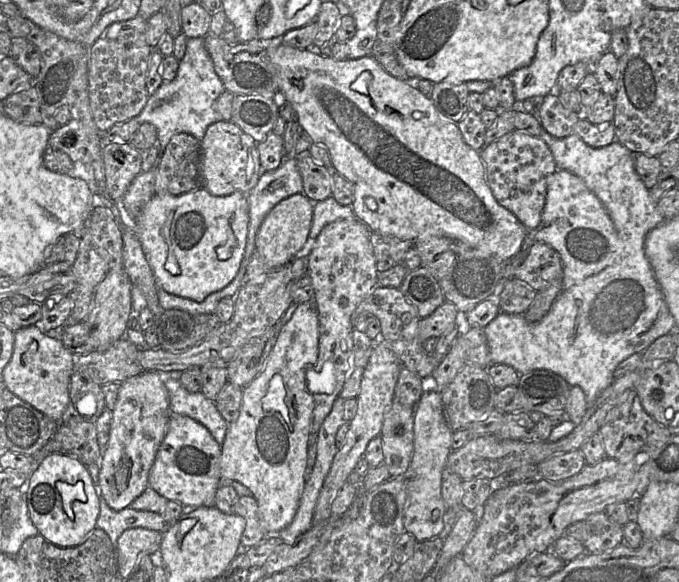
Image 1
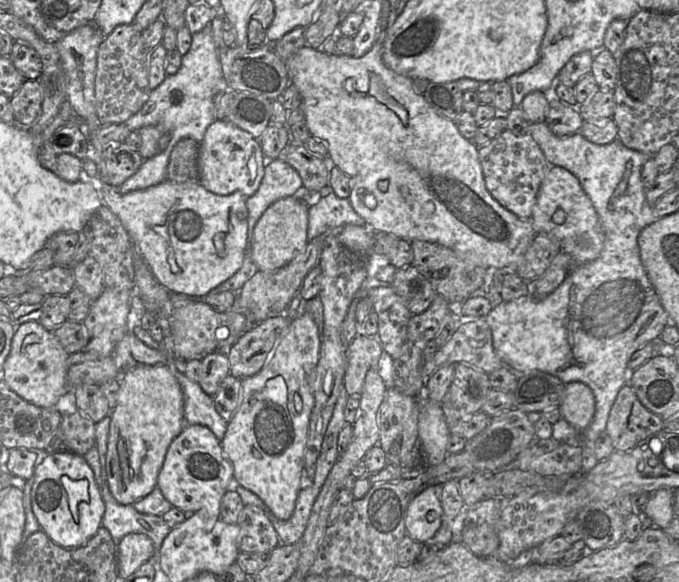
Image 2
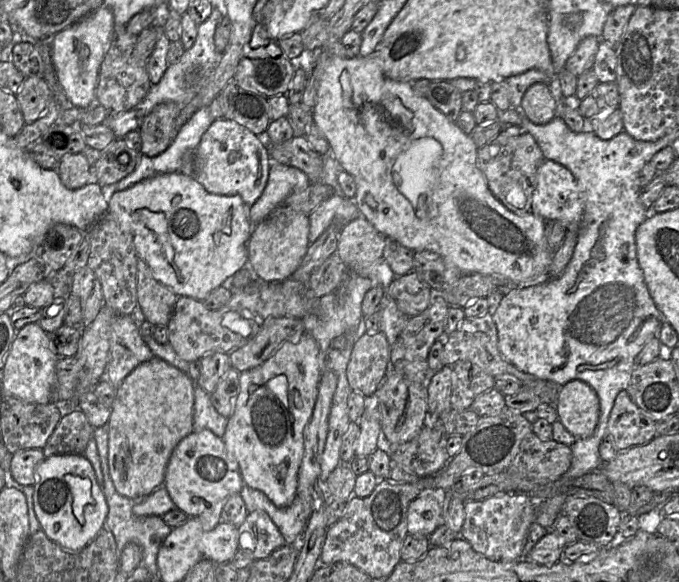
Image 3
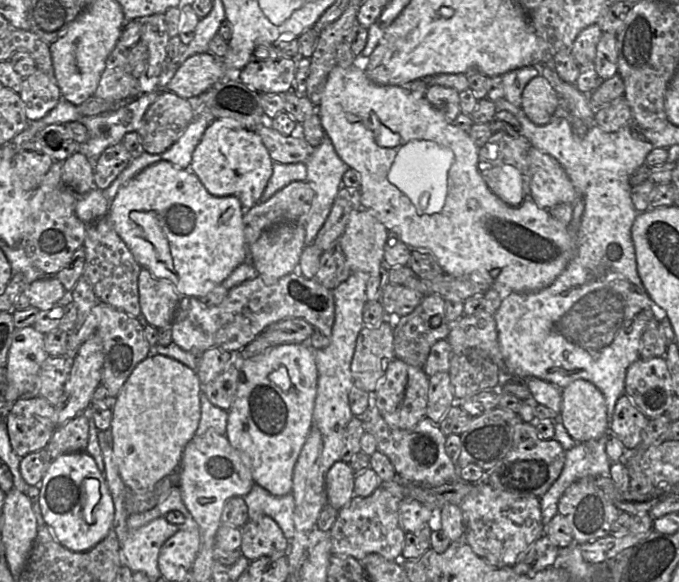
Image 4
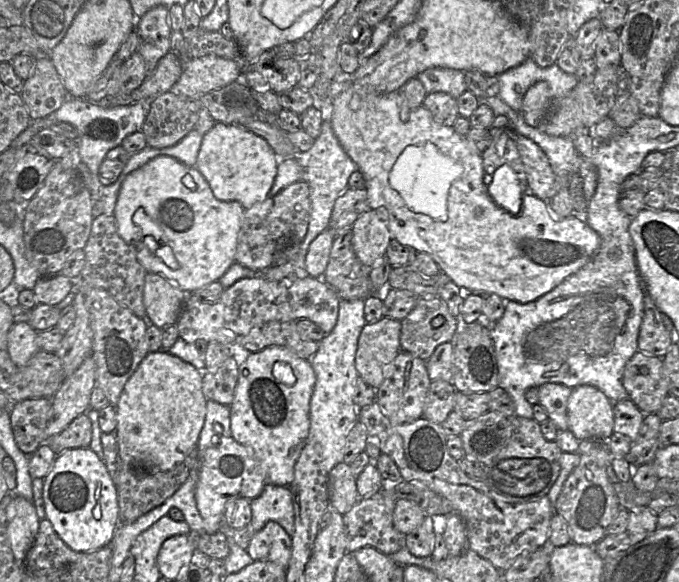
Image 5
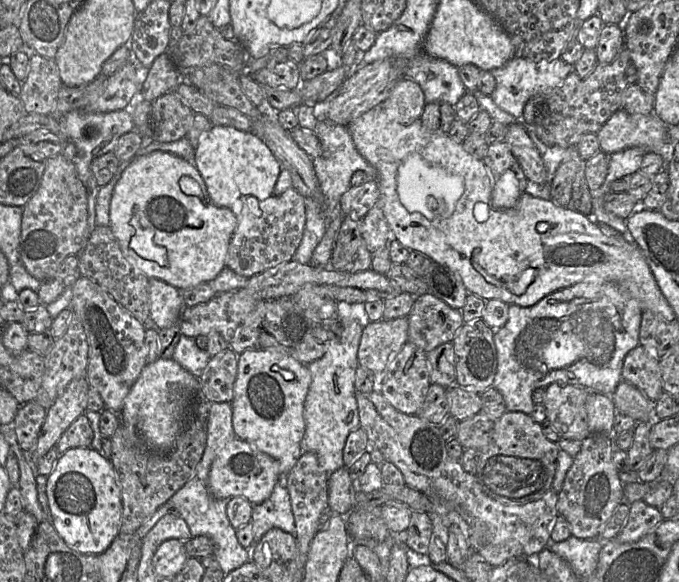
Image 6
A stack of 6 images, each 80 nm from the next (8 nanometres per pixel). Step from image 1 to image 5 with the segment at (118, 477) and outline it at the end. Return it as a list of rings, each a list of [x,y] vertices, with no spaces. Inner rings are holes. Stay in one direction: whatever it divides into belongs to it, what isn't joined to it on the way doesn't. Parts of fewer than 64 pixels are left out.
[[[149,352],[127,380],[116,411],[116,440],[121,462],[144,471],[168,471],[180,464],[193,449],[204,425],[207,399],[203,392],[203,372],[168,352]]]

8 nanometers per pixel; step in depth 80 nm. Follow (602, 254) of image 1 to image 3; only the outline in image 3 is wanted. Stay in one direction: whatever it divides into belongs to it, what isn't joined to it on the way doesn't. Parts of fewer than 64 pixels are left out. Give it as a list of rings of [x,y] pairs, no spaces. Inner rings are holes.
[[[545,159],[537,170],[536,187],[532,198],[532,213],[544,221],[558,221],[567,230],[575,230],[581,225],[585,203],[577,180],[563,165]]]

